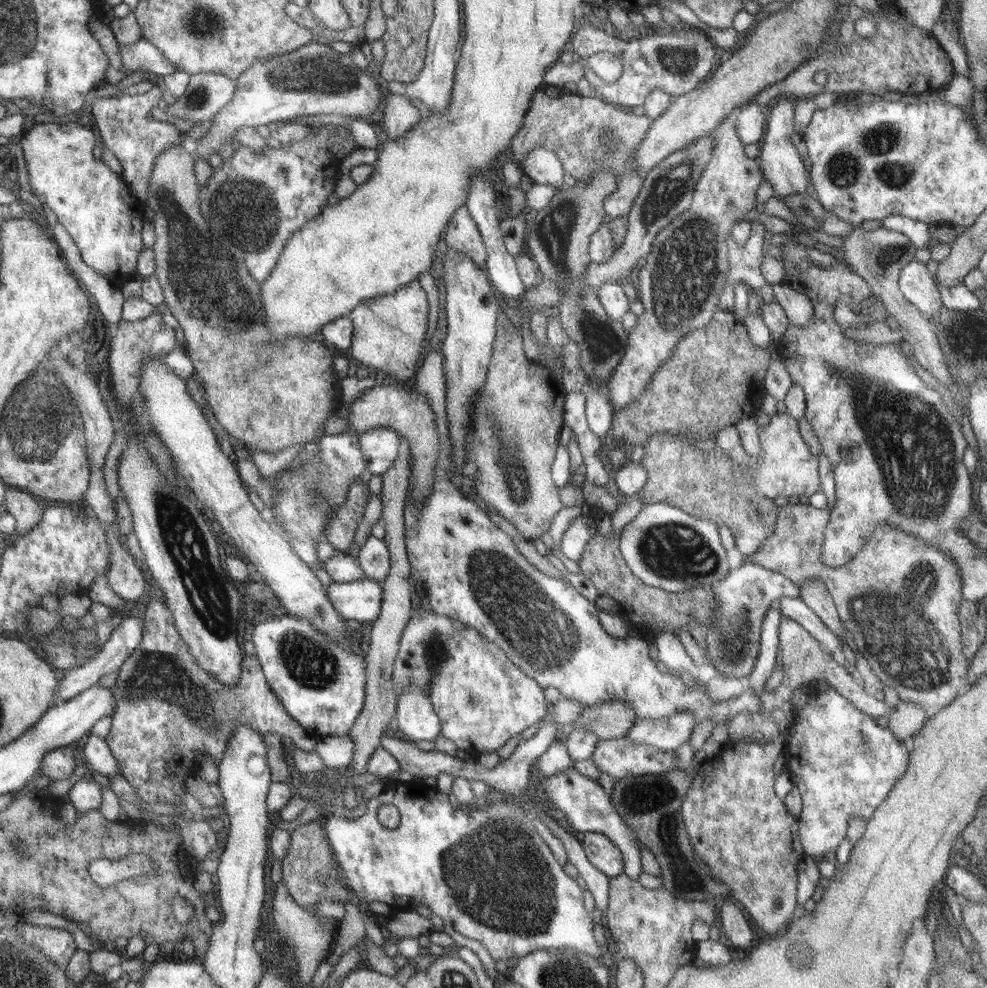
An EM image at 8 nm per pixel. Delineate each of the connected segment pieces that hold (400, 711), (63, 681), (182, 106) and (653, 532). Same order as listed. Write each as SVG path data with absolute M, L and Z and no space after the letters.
M410 685L397 698L395 718L402 738L410 743L436 740L442 734L442 720L419 686Z
M142 615L130 616L126 620L122 619L122 622L112 630L110 638L108 638L104 645L99 647L99 651L91 659L88 659L84 665L76 666L62 673L59 686L61 701L70 700L78 696L81 692L97 684L100 677L104 676L104 674L110 674L110 672L119 670L125 664L126 659L130 658L132 653L137 649L137 646L141 644L142 633Z
M216 73L191 75L184 94L166 112L167 118L178 117L194 124L210 120L232 101L236 91L234 82L230 77Z
M645 504L640 513L622 528L618 546L632 575L648 586L668 592L684 592L695 586L714 587L730 569L727 551L722 546L717 524L700 520L668 504Z

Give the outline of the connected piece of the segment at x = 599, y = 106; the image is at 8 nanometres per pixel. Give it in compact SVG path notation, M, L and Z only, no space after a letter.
M546 84L532 98L523 128L512 142L512 156L520 166L521 160L531 150L545 146L558 157L567 174L577 181L583 179L583 182L594 178L597 170L614 170L617 189L604 200L603 207L607 219L627 216L639 196L645 176L633 169L631 158L645 140L652 124L649 116L636 116L628 112L628 108L608 102L599 95L585 98L578 93L569 93L562 86Z

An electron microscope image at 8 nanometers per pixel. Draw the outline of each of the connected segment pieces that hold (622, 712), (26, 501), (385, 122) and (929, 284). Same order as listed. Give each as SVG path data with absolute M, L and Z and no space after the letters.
M617 699L604 702L582 710L580 718L572 724L574 728L583 728L596 735L599 740L622 738L636 722L634 711L627 702Z
M9 488L5 495L6 510L16 519L16 535L30 532L40 524L44 513L44 506L40 504L38 497Z
M393 93L388 96L388 101L381 112L380 128L384 130L385 138L392 140L411 131L422 120L423 114L406 96Z
M914 260L903 266L899 277L899 286L903 295L912 303L916 303L917 309L931 322L932 317L935 317L943 304L933 274L926 265Z

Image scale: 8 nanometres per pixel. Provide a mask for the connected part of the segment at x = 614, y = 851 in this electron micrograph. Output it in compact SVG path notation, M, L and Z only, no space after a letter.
M587 832L580 836L588 860L608 877L623 873L623 851L605 834Z

